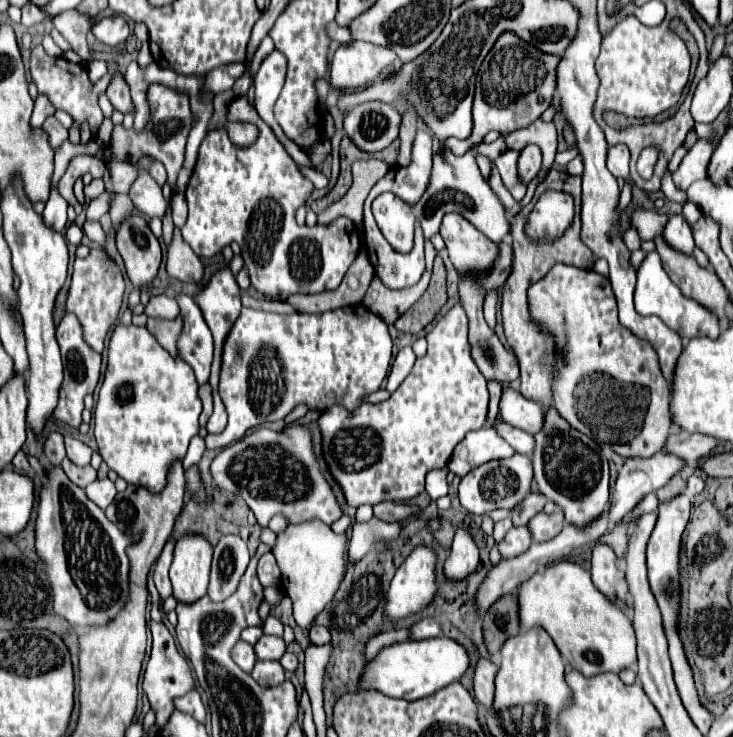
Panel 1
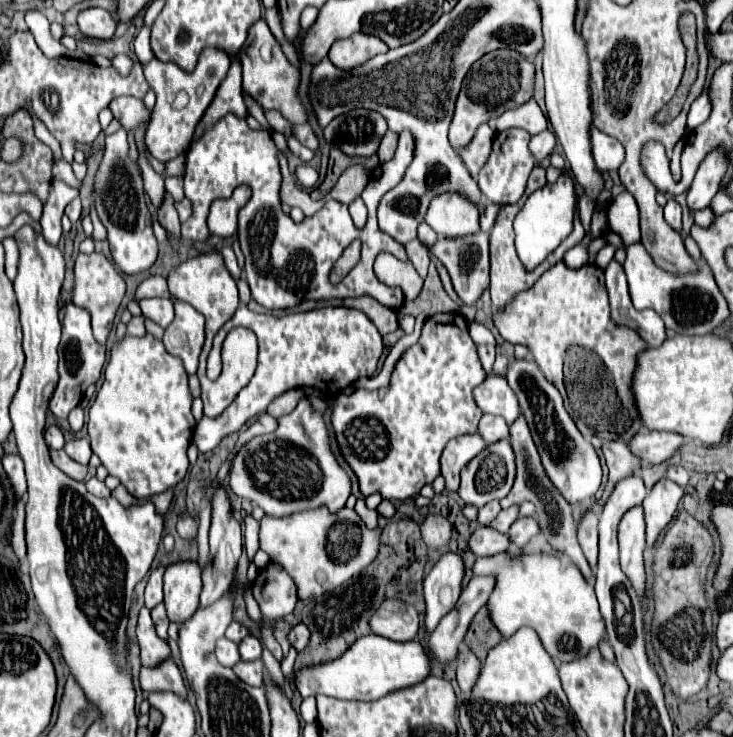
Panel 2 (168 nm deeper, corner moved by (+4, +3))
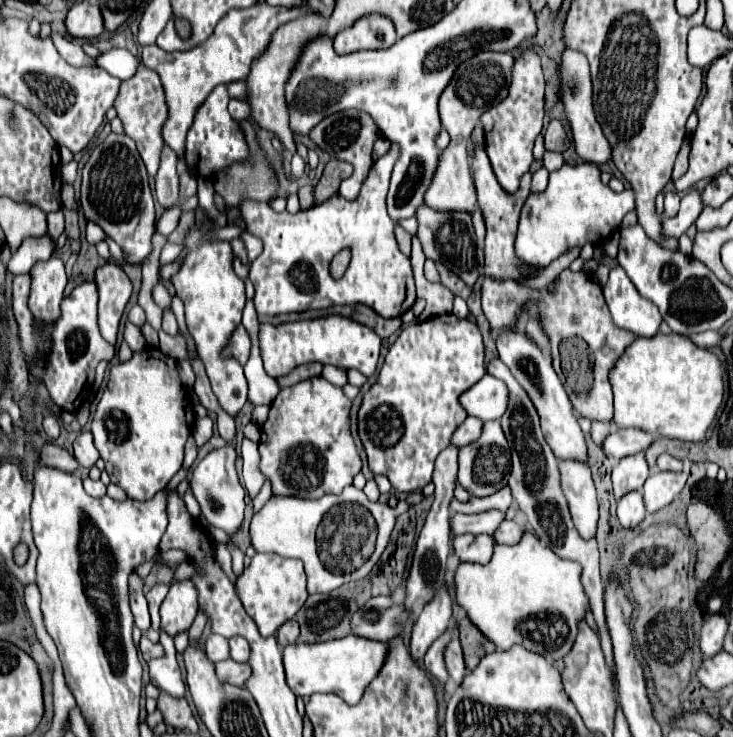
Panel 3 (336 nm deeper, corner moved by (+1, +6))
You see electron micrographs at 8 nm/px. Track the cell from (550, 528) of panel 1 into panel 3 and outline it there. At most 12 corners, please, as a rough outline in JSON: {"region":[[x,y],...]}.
{"region":[[502,521],[494,539],[516,545],[526,529],[514,521]]}

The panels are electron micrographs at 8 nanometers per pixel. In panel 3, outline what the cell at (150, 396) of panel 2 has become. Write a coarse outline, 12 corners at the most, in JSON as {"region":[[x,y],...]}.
{"region":[[178,363],[112,365],[92,419],[112,483],[144,501],[180,471],[194,405]]}

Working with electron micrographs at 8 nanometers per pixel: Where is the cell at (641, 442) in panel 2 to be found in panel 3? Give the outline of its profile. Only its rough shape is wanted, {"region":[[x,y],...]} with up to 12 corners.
{"region":[[614,429],[602,449],[618,461],[646,451],[656,435],[642,429]]}

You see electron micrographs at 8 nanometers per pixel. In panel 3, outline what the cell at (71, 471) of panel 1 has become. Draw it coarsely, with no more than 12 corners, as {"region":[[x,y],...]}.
{"region":[[54,443],[42,445],[40,461],[74,473],[80,467],[72,453]]}

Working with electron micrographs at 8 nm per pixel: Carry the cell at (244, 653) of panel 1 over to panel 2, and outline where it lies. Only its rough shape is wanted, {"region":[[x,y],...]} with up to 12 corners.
{"region":[[219,638],[215,656],[219,664],[233,666],[239,662],[237,644]]}

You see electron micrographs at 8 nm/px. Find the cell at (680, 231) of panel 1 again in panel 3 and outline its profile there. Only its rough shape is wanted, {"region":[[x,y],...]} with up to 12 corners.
{"region":[[666,193],[664,215],[676,217],[680,209],[680,195]]}

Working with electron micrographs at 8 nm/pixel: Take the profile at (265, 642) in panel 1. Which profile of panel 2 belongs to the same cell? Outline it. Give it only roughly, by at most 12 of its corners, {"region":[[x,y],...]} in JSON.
{"region":[[247,636],[239,642],[241,660],[261,658],[261,640]]}

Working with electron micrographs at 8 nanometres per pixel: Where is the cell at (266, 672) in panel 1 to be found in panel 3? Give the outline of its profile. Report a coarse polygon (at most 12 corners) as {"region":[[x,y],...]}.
{"region":[[234,659],[216,663],[222,681],[242,687],[250,677],[250,663]]}

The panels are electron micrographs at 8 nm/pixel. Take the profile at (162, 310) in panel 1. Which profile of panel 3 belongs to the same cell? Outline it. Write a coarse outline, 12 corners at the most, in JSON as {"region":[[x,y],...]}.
{"region":[[172,309],[164,311],[162,329],[176,335],[178,325]]}

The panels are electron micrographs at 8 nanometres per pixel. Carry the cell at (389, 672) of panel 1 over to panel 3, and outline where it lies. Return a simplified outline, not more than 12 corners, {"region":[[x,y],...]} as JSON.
{"region":[[358,635],[282,651],[296,695],[354,705],[386,663],[386,643]]}

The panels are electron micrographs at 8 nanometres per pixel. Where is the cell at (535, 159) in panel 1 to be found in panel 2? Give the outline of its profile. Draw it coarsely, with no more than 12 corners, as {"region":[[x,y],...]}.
{"region":[[551,130],[531,138],[529,148],[537,162],[553,152],[555,134]]}

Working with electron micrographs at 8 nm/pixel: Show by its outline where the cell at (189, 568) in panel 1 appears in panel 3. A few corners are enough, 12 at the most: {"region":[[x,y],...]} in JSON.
{"region":[[190,579],[170,585],[160,605],[162,629],[172,637],[190,629],[198,589]]}

